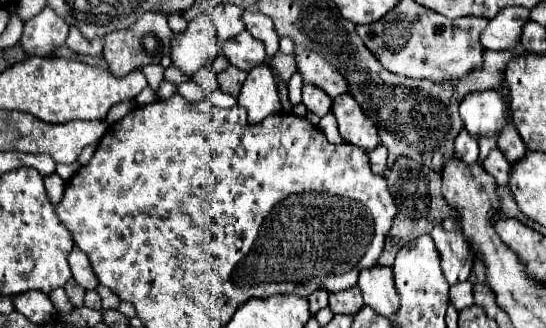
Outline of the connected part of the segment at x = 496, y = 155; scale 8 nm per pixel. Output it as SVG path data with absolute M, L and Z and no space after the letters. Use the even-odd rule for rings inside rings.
M492 149L488 153L488 157L484 159L484 169L496 177L498 187L506 187L508 185L508 171L510 171L510 163L506 161L506 157L500 153L500 149Z

